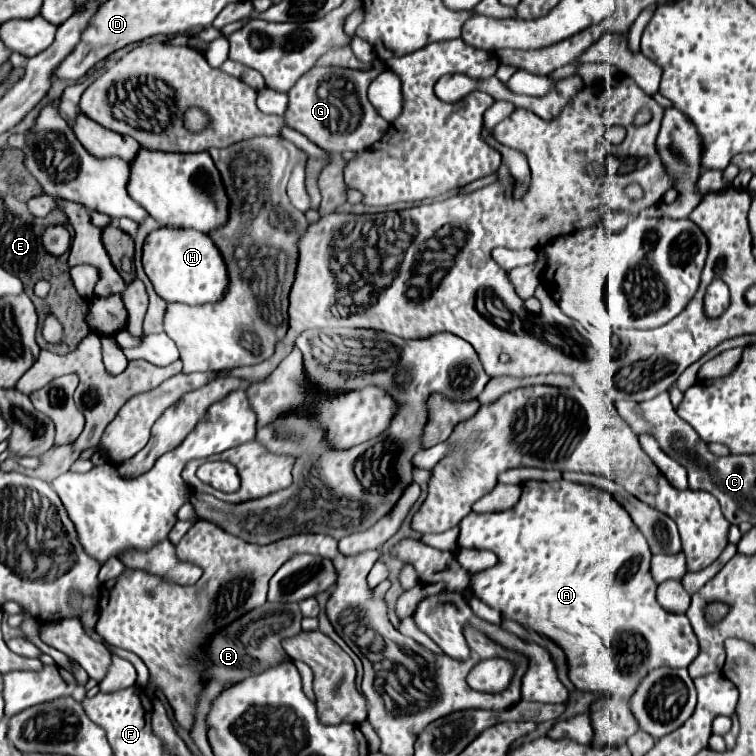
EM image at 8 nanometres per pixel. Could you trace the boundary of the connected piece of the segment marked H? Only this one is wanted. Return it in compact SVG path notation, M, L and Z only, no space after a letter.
M159 227L151 231L143 245L143 269L157 295L167 303L213 303L219 301L227 291L225 261L215 243L199 231L177 227Z

